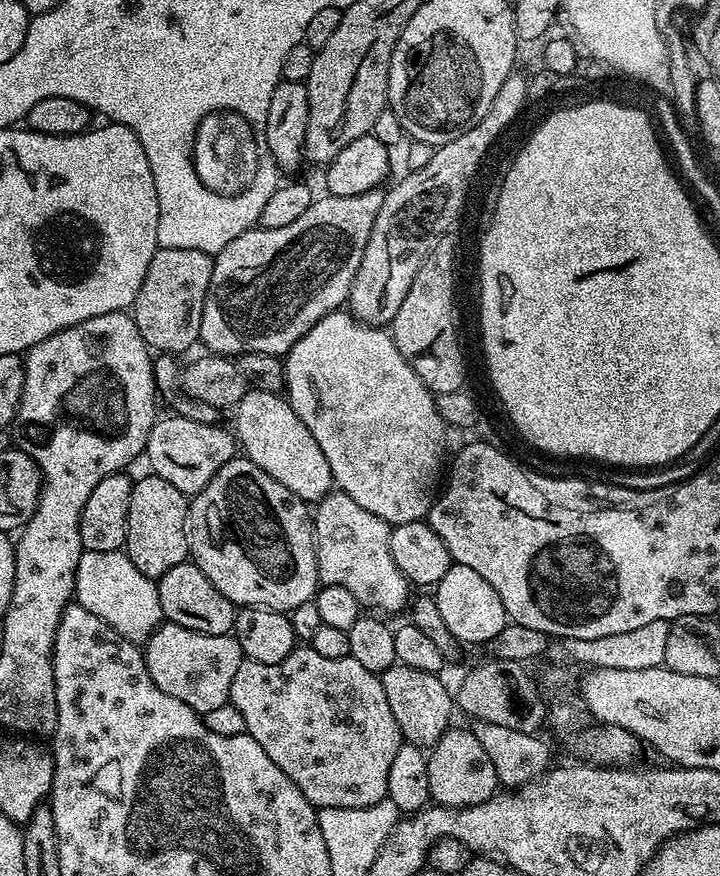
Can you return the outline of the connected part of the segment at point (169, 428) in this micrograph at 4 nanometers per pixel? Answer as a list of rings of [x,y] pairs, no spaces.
[[[177,414],[157,419],[155,426],[150,430],[146,457],[148,464],[155,475],[162,477],[170,486],[179,492],[195,494],[201,492],[218,474],[226,462],[230,462],[238,452],[238,441],[231,431],[222,428],[219,423],[203,425],[202,422],[191,421],[190,418]]]

